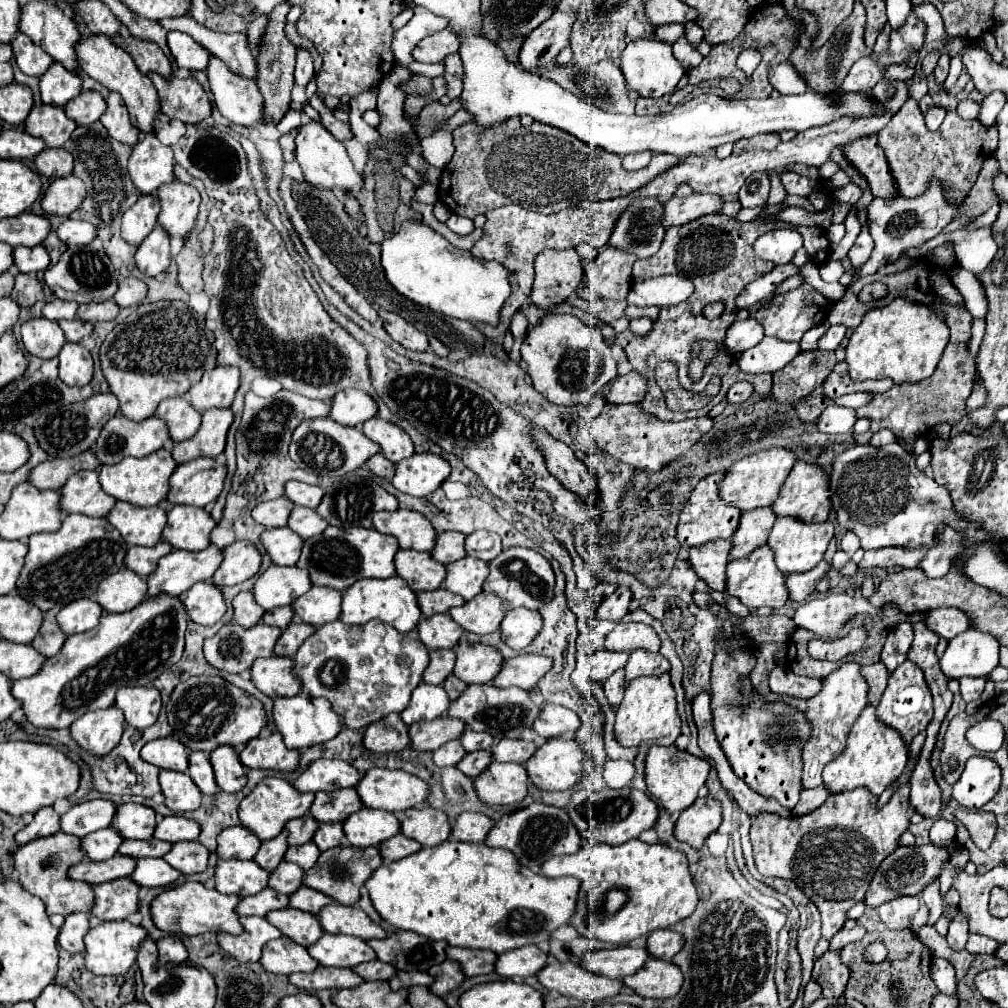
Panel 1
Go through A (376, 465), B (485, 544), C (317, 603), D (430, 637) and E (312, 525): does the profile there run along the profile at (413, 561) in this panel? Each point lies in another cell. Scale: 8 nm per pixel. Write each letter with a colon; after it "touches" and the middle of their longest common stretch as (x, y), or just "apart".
A: apart
B: apart
C: apart
D: apart
E: apart

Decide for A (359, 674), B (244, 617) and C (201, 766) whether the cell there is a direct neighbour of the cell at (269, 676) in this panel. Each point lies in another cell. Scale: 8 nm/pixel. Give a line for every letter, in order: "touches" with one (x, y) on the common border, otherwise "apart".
A: touches (295, 675)
B: apart
C: apart

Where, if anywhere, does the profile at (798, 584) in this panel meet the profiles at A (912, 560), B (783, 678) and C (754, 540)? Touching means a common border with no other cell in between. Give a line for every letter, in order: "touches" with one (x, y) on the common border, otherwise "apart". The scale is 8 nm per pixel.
A: apart
B: apart
C: apart

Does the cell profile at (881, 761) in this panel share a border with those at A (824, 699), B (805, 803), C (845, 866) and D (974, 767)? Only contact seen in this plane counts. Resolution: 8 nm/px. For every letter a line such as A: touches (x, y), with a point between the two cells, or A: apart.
A: touches (844, 746)
B: touches (826, 788)
C: touches (856, 788)
D: apart

